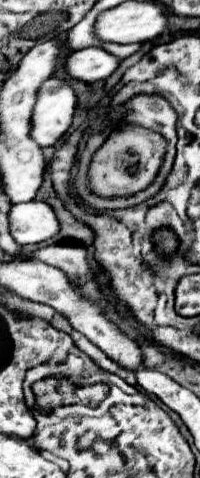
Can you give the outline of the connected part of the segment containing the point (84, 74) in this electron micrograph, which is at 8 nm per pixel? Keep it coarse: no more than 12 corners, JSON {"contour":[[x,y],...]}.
{"contour":[[103,48],[65,58],[69,78],[89,84],[111,76],[121,62]]}

